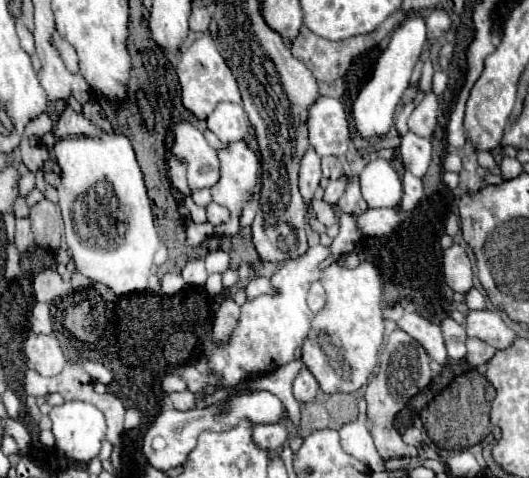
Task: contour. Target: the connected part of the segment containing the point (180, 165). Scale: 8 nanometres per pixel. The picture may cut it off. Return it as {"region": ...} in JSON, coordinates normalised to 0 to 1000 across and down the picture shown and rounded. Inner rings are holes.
{"region":[[[333,326],[318,331],[318,364],[325,385],[344,402],[344,406],[359,406],[359,393],[352,385],[352,360],[348,360],[348,335],[333,335]]]}

